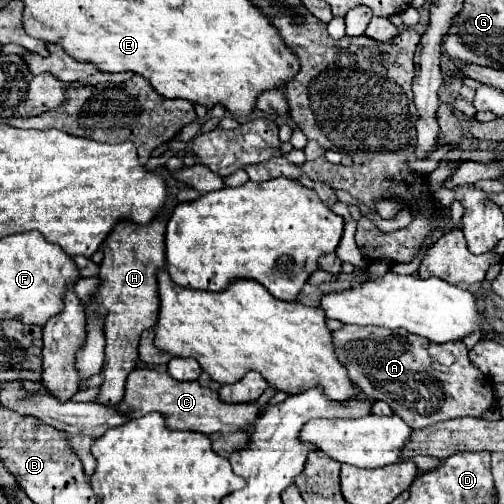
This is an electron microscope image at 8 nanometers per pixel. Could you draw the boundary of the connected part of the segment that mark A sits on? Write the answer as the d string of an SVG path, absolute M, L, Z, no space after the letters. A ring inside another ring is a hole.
M342 326L334 334L336 356L346 364L348 374L354 384L358 384L364 394L372 400L384 400L390 408L412 428L432 426L442 420L462 418L462 416L482 416L490 406L494 406L494 384L468 360L468 348L464 342L434 344L428 338L410 334L408 330L388 330L378 326Z

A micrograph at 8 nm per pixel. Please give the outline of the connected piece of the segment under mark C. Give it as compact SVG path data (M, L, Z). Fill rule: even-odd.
M136 368L128 374L124 398L114 408L116 412L128 418L140 418L148 412L160 412L166 418L166 426L170 430L190 430L190 432L202 432L202 434L214 434L214 432L228 434L236 430L248 432L250 424L260 414L260 408L254 402L226 404L218 398L218 392L210 388L202 388L198 382L178 382L170 374L160 374L148 368Z

